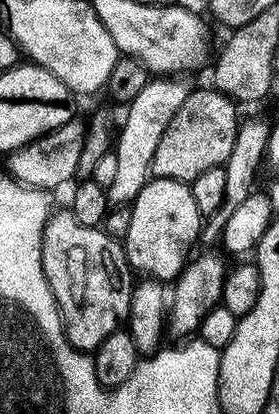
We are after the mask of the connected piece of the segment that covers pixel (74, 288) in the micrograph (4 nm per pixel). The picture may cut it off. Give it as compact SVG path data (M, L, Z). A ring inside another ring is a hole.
M58 210L51 215L44 230L42 265L48 286L62 311L66 336L78 351L97 353L108 338L123 331L130 319L136 273L119 241L109 237L102 228L80 226L73 212Z

